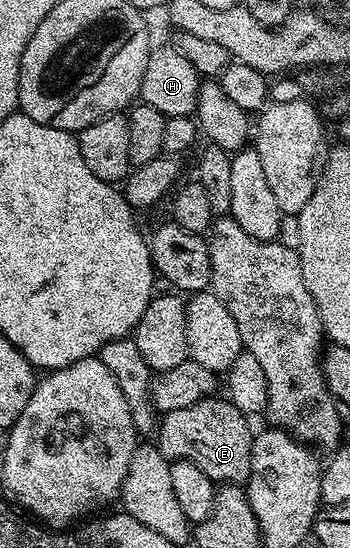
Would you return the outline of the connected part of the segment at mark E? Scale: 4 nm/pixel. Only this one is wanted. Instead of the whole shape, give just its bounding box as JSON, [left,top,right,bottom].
[157,397,253,484]

